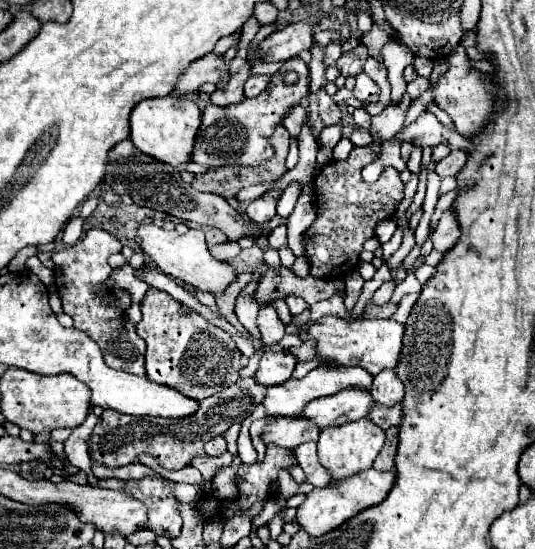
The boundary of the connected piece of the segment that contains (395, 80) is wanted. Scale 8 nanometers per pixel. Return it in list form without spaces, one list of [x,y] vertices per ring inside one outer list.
[[[388,41],[386,45],[382,45],[380,55],[382,55],[382,59],[386,63],[386,69],[388,69],[391,100],[398,103],[402,99],[402,95],[406,93],[403,71],[408,63],[412,63],[414,55],[404,43],[396,43],[396,41]]]

